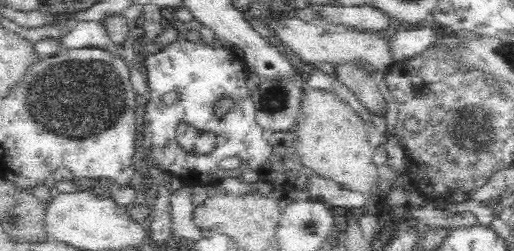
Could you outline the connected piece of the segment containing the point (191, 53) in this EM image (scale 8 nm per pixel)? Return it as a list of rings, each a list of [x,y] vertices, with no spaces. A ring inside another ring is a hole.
[[[168,19],[167,26],[178,30],[178,39],[171,45],[164,46],[159,53],[144,59],[150,98],[145,104],[142,124],[144,152],[141,156],[151,160],[153,167],[162,166],[185,184],[191,185],[202,180],[215,185],[226,177],[240,179],[242,171],[246,169],[261,171],[269,163],[273,148],[263,127],[255,118],[256,108],[251,101],[251,92],[246,88],[248,71],[243,59],[238,58],[229,46],[198,21],[182,23]],[[190,31],[198,33],[196,43],[188,41]],[[166,93],[176,93],[176,101],[169,105],[163,102],[162,95]],[[226,97],[233,99],[234,105],[228,113],[218,115],[216,105]],[[180,123],[192,125],[202,132],[213,132],[217,140],[214,150],[205,155],[184,151],[175,138],[176,127]],[[228,157],[238,157],[240,166],[230,170],[218,168],[218,164]]]

